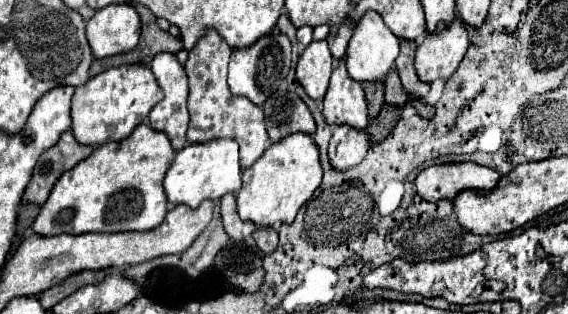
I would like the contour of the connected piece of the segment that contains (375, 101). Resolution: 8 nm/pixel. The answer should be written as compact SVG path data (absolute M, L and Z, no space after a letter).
M364 82L362 88L366 92L368 114L370 114L370 118L376 118L384 104L384 86L382 86L382 82Z

